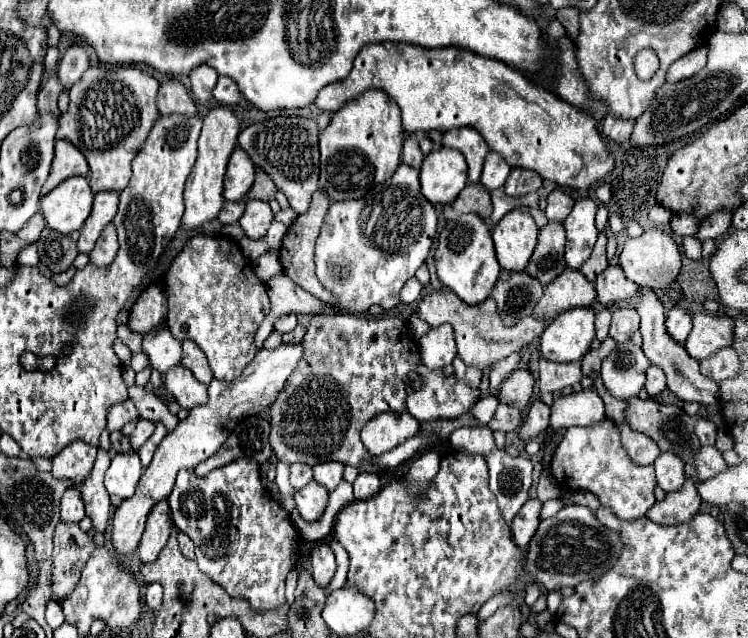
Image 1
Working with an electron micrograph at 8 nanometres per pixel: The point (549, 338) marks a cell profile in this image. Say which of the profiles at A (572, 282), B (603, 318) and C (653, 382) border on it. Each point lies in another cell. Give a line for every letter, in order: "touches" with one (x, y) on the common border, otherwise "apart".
A: touches (569, 308)
B: touches (594, 325)
C: apart

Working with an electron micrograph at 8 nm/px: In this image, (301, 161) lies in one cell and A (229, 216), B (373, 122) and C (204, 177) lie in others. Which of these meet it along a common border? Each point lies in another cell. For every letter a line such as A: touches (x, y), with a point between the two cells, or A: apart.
A: apart
B: touches (319, 160)
C: touches (237, 137)

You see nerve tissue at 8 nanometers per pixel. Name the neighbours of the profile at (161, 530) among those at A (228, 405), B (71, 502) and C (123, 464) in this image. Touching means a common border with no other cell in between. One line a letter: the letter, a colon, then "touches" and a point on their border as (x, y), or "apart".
A: touches (146, 520)
B: apart
C: apart

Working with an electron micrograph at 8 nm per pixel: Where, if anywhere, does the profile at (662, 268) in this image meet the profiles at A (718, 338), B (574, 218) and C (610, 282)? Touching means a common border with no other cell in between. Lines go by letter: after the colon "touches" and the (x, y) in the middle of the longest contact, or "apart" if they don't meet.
A: apart
B: apart
C: touches (627, 277)

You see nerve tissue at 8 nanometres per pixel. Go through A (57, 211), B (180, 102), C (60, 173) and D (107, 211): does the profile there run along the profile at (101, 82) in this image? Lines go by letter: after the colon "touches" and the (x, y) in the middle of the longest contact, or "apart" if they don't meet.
A: touches (89, 185)
B: touches (156, 98)
C: touches (80, 151)
D: touches (107, 190)

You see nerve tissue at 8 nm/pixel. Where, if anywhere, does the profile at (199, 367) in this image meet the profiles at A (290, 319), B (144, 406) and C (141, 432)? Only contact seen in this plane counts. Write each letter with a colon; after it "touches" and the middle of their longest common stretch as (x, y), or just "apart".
A: apart
B: apart
C: apart

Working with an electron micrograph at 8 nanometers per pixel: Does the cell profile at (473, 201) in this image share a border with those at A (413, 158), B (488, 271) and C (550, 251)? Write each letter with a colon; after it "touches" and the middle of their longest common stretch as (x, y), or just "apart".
A: apart
B: touches (467, 213)
C: apart

